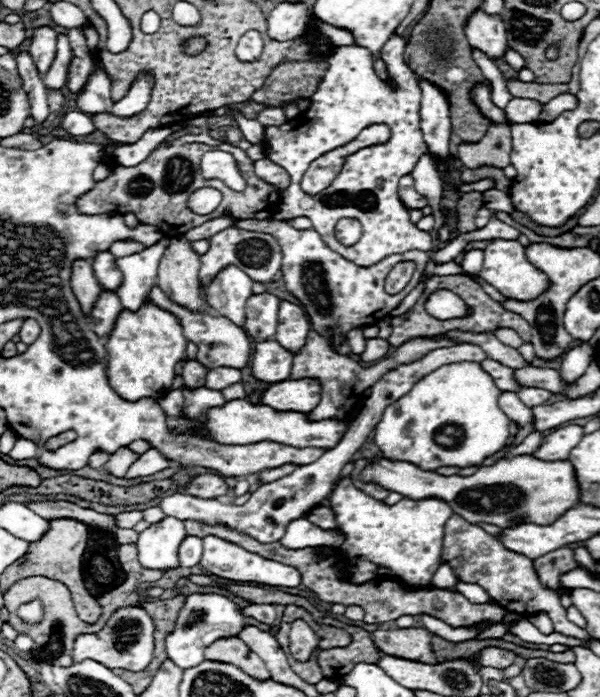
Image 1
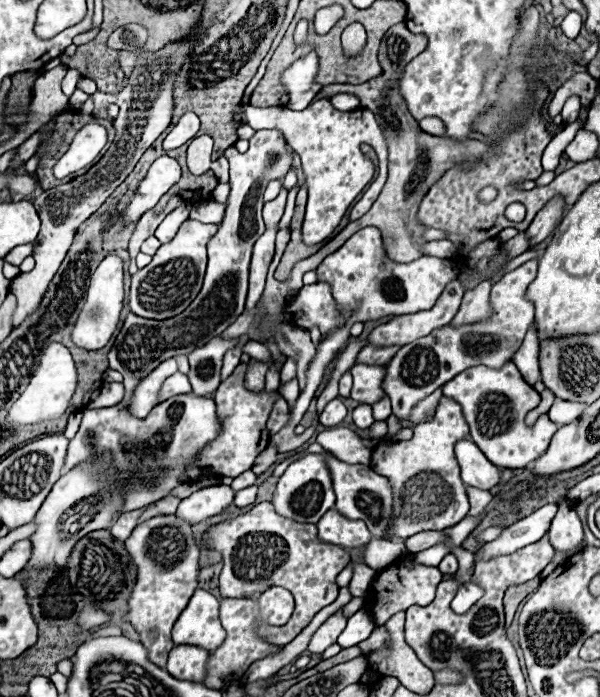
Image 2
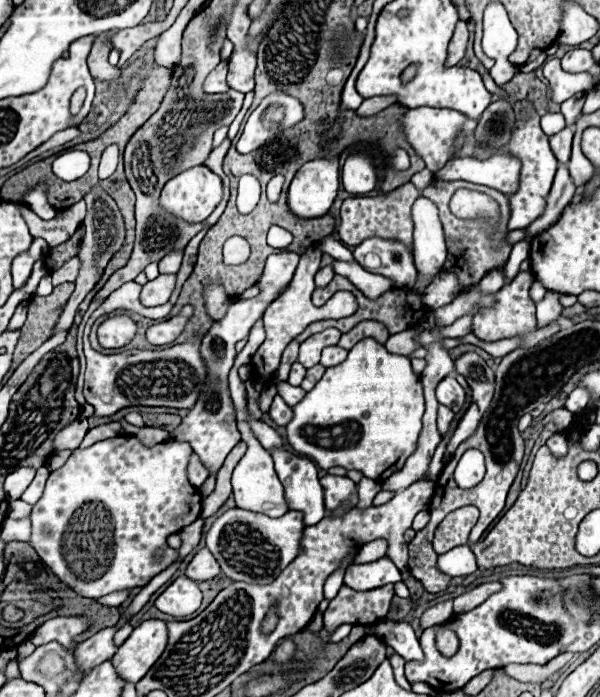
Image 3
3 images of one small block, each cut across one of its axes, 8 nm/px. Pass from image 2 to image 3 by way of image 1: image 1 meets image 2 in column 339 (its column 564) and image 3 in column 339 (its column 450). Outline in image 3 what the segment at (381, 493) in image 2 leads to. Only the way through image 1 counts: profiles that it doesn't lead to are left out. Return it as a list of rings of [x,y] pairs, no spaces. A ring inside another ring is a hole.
[[[326,474],[324,478],[320,478],[320,484],[324,488],[324,496],[326,496],[326,510],[336,510],[340,508],[340,504],[344,502],[352,502],[356,500],[356,484],[346,478],[346,476],[332,476]]]

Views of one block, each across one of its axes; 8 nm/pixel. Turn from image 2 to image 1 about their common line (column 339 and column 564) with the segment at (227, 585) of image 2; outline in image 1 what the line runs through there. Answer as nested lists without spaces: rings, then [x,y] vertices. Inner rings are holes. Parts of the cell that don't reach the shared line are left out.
[[[564,546],[560,550],[554,550],[554,552],[538,558],[534,562],[534,568],[538,572],[538,578],[540,578],[542,586],[558,592],[558,590],[564,588],[560,584],[560,576],[574,570],[574,568],[582,568],[582,564],[574,560],[574,550]]]

